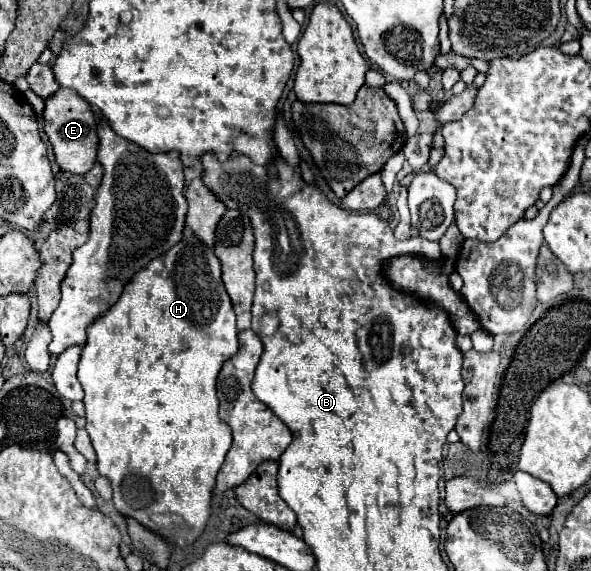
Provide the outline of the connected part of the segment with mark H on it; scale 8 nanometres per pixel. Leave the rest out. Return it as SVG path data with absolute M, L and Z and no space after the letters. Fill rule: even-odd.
M186 235L182 243L174 245L164 257L152 261L152 265L148 265L148 269L144 269L144 273L138 273L132 281L132 285L128 285L128 289L124 289L120 301L108 309L108 315L98 317L90 327L88 327L88 343L82 349L82 359L80 359L80 367L78 367L78 379L84 387L84 405L86 405L86 431L92 439L94 451L96 451L96 469L102 477L110 479L110 485L114 489L114 505L118 511L122 511L124 517L132 517L138 523L142 523L144 527L148 527L152 533L164 537L168 543L178 545L180 549L190 547L202 533L206 527L206 521L210 517L212 511L212 491L216 485L216 473L220 469L220 465L224 463L224 457L230 449L232 443L232 431L228 427L228 423L224 423L218 417L218 397L216 397L216 377L220 367L224 365L224 361L228 357L232 357L232 353L236 353L238 349L238 331L236 331L236 321L234 321L234 313L232 313L232 303L228 301L228 293L224 289L222 283L222 269L220 269L220 259L214 255L214 251L210 247L206 247L204 243L200 243L198 237L194 235ZM128 475L134 475L138 479L146 479L150 489L152 489L152 501L150 505L142 507L142 509L132 509L124 497L122 497L122 483Z

